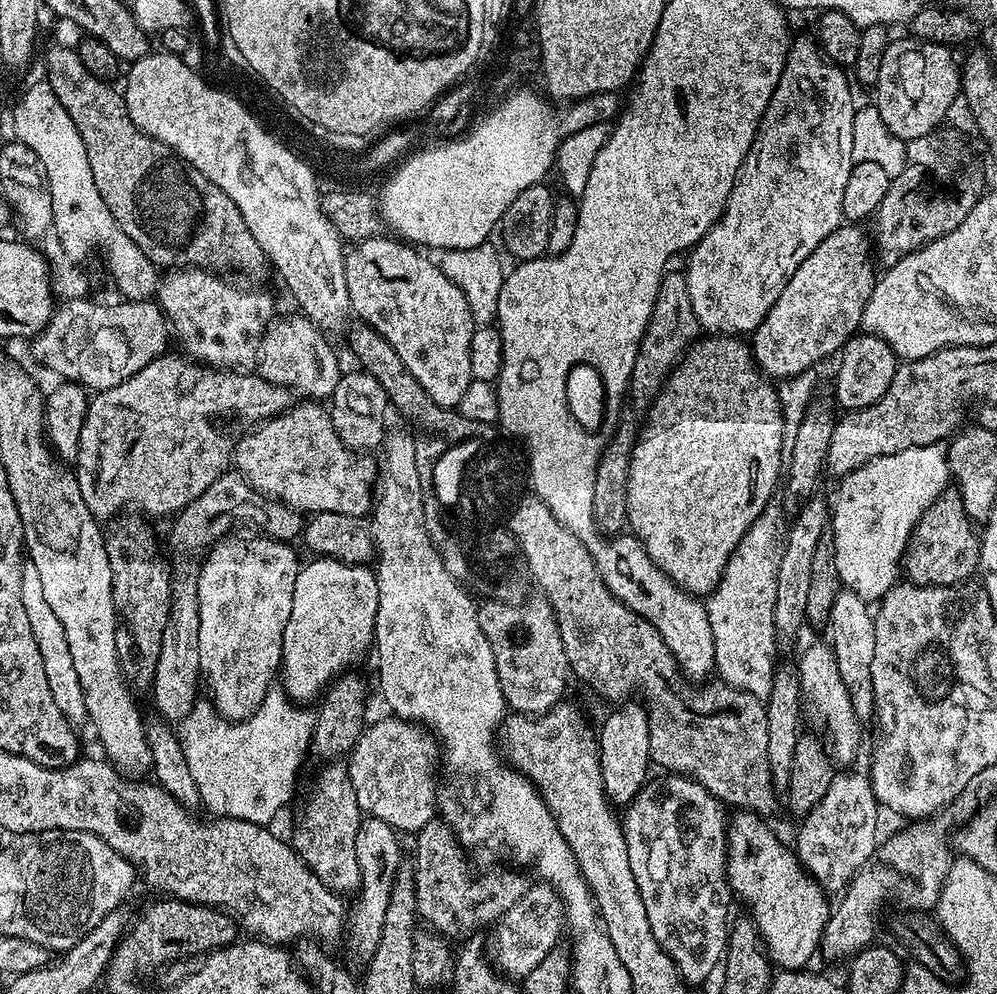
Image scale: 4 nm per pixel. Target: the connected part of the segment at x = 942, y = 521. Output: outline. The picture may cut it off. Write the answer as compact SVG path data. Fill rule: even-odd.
M948 490L922 514L908 539L908 550L902 561L902 572L914 584L950 586L971 581L980 566L981 537L973 520L962 506L959 491ZM973 575L973 576L972 576Z

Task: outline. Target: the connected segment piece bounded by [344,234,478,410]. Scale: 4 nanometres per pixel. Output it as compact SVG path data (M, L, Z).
M384 235L353 243L345 251L344 269L352 312L394 346L398 358L406 362L406 370L414 374L422 390L438 406L455 409L473 379L470 342L478 324L470 314L470 302L446 278L435 259L427 260L423 251L403 239Z

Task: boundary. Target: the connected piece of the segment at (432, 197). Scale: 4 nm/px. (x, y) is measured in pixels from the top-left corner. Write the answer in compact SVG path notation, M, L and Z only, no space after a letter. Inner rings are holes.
M524 87L509 92L493 112L477 119L455 139L413 151L391 169L392 177L378 192L378 207L383 223L389 224L397 237L439 250L470 250L470 246L489 243L488 235L497 231L510 202L526 186L541 183L544 175L553 171L559 144L568 135L595 124L607 125L622 111L621 97L615 92L586 96L561 106L547 95L539 96Z

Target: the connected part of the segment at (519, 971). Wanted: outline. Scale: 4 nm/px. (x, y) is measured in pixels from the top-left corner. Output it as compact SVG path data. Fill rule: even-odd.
M536 882L533 888L532 885L525 887L522 898L518 898L518 902L514 902L514 906L510 906L494 925L496 933L492 936L491 959L495 967L512 978L528 976L530 970L557 947L556 939L560 932L562 936L565 926L564 903L549 884Z

